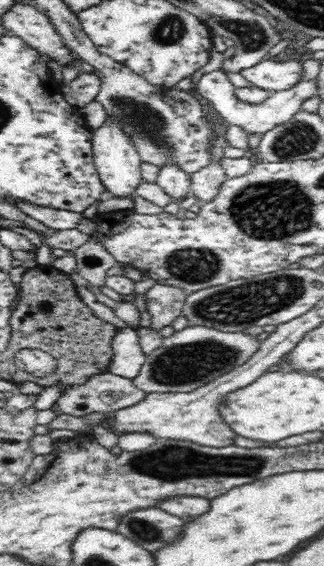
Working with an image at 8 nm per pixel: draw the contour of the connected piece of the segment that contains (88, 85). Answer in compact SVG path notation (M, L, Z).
M84 72L70 83L63 84L61 91L68 105L81 109L92 103L102 88L102 79L92 72Z

